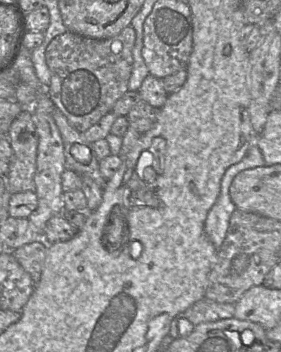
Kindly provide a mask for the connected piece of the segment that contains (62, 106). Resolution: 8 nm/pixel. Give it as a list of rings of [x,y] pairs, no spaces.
[[[128,26],[118,35],[104,40],[66,31],[47,46],[45,60],[50,71],[50,84],[45,89],[55,107],[77,131],[83,133],[99,122],[128,91],[135,40],[135,30]]]

